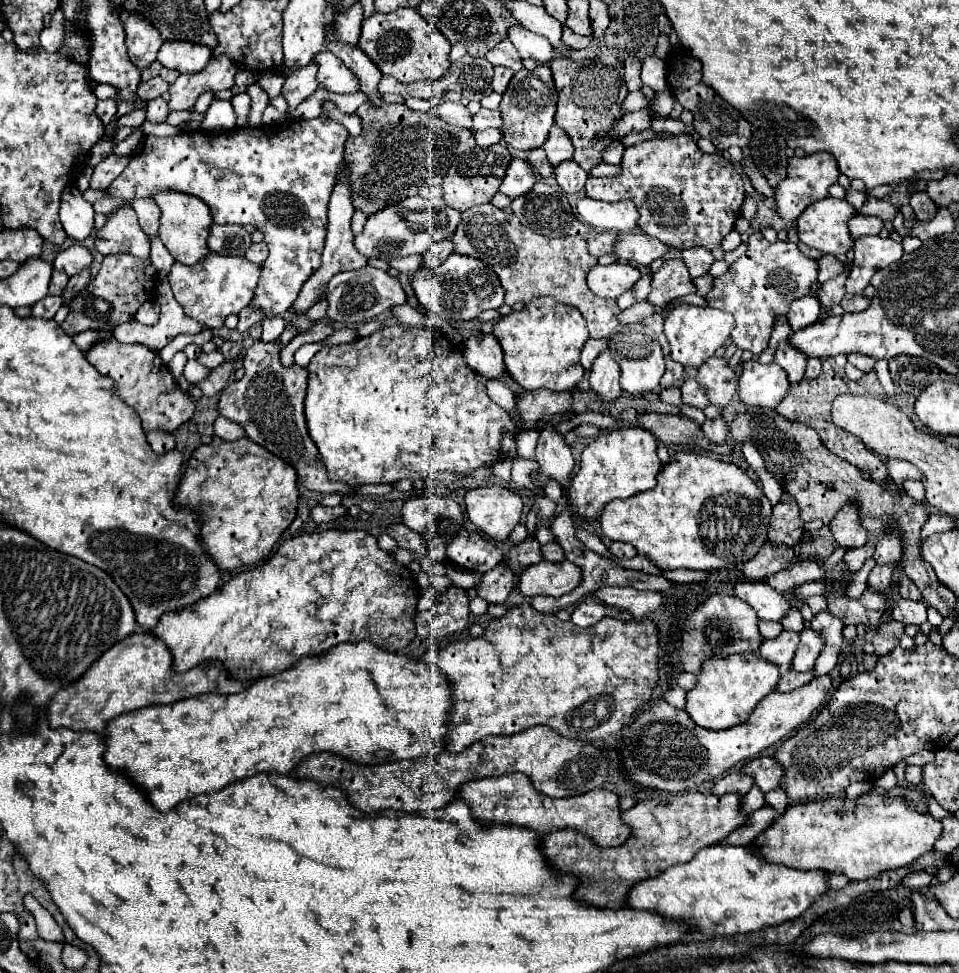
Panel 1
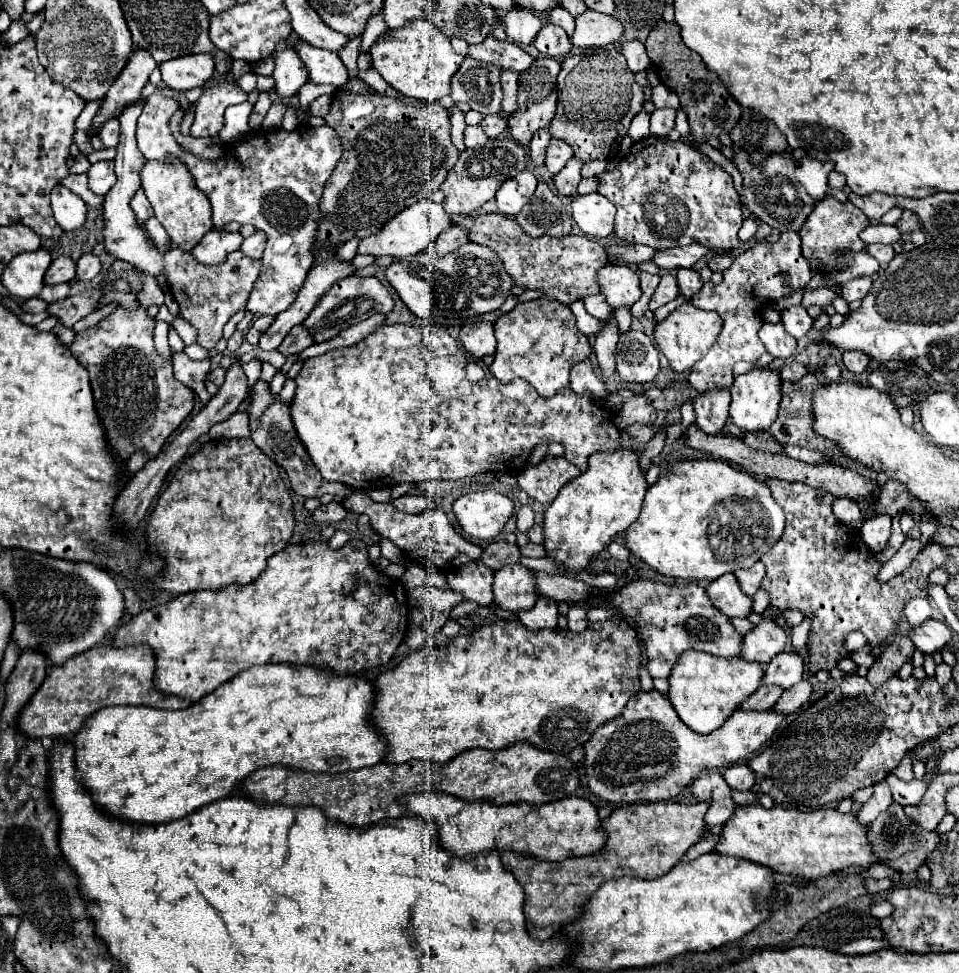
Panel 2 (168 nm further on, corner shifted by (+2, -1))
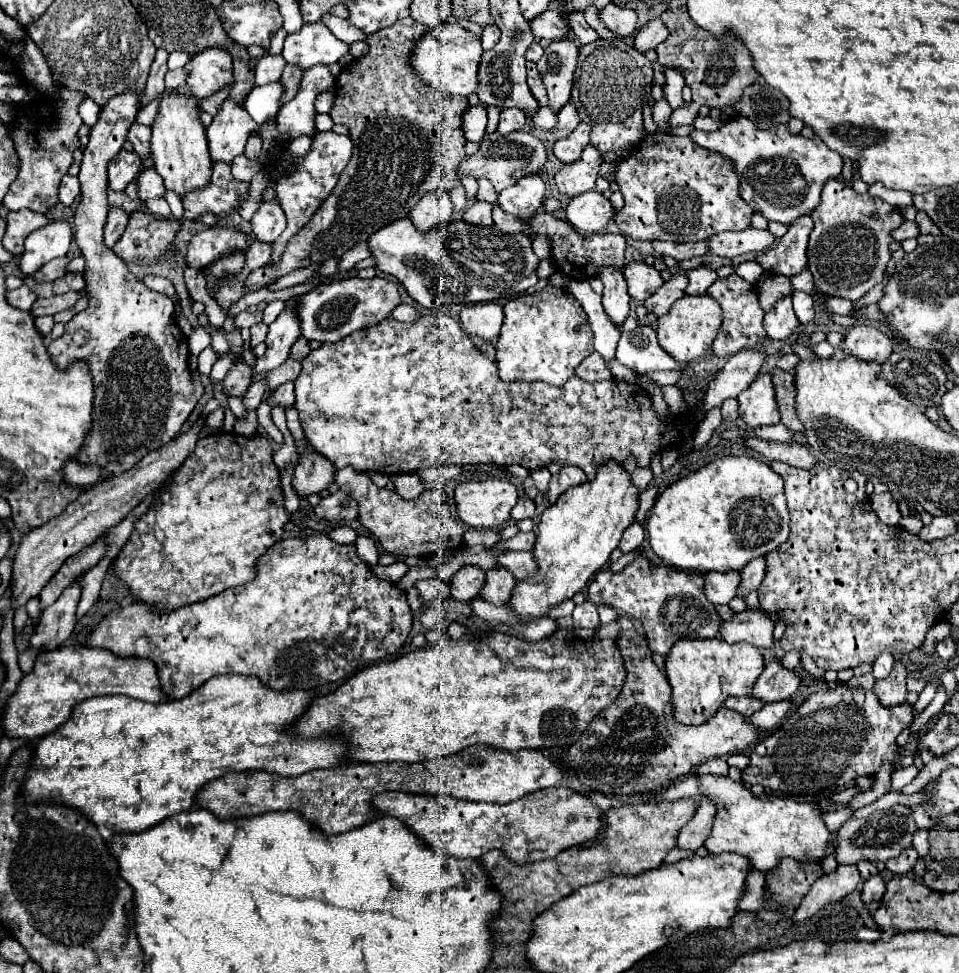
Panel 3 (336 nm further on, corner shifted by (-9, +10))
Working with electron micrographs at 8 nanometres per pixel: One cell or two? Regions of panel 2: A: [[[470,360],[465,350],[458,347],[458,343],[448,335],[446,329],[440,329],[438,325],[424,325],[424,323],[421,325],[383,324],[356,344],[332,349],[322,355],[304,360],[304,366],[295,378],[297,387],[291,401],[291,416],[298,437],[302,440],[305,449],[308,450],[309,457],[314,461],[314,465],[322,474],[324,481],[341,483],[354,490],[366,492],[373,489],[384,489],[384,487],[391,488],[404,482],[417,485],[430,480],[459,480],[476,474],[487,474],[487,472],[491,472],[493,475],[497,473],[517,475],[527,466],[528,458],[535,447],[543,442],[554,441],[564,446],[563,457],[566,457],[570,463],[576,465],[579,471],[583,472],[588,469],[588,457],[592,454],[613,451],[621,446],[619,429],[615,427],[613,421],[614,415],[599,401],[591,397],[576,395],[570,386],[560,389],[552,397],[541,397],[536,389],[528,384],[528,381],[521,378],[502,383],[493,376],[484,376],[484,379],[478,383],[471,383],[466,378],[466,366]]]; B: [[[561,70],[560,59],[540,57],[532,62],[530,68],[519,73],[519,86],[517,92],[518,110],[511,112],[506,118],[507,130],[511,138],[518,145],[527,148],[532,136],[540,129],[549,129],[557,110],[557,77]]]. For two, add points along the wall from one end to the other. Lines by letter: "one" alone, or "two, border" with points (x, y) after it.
A: one
B: one

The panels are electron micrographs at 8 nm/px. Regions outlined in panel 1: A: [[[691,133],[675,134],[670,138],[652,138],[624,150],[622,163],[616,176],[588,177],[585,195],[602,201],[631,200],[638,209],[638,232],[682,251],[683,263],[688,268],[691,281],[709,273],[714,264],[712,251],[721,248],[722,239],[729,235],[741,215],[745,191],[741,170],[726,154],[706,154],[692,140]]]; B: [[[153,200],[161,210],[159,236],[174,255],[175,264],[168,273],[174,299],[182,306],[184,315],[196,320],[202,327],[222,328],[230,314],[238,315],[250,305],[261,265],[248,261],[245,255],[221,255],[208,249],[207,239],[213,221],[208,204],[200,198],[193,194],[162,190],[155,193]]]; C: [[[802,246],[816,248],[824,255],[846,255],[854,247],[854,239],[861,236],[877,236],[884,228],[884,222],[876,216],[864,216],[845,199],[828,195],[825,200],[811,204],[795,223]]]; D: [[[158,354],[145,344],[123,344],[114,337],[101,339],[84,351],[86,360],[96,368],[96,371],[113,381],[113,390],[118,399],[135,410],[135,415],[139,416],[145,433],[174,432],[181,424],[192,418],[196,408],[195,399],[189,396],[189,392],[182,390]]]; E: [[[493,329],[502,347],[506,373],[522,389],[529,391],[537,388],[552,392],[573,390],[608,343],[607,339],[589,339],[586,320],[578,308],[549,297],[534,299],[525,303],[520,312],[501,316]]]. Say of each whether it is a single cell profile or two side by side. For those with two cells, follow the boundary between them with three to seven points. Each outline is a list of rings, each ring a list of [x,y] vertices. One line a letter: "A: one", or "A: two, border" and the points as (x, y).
A: two, border (681, 250), (684, 248), (701, 247), (710, 252)
B: two, border (211, 251), (193, 264), (175, 261)
C: two, border (858, 214), (848, 222), (848, 229), (853, 239)
D: one
E: two, border (589, 339), (581, 349), (579, 357), (579, 364), (585, 370)

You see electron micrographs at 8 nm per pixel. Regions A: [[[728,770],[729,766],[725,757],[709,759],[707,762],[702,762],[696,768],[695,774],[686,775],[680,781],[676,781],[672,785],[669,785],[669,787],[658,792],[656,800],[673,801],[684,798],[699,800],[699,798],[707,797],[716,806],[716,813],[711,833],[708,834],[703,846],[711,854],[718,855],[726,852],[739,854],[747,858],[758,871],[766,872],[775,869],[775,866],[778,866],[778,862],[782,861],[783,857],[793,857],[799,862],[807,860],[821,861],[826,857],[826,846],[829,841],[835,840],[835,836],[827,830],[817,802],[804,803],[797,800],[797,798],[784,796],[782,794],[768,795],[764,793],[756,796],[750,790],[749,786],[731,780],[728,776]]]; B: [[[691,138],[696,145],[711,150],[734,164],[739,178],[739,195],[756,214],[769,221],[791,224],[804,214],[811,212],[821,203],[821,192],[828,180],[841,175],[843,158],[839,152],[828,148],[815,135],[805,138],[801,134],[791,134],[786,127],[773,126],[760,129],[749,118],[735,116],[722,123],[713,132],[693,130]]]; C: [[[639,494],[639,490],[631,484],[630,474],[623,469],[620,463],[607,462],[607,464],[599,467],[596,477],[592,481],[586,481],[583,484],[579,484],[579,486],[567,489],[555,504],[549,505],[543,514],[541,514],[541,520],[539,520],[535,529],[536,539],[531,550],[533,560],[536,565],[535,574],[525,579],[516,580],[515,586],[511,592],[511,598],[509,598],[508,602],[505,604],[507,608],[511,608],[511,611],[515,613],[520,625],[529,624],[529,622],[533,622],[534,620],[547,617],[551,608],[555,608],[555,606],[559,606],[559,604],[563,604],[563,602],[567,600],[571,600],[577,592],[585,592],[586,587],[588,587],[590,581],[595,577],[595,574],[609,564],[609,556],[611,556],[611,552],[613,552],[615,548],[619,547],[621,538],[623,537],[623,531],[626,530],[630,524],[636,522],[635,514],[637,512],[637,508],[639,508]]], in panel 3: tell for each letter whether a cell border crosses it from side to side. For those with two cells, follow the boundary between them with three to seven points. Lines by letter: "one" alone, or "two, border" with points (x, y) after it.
A: two, border (695, 774), (711, 774), (727, 775)
B: one
C: one

